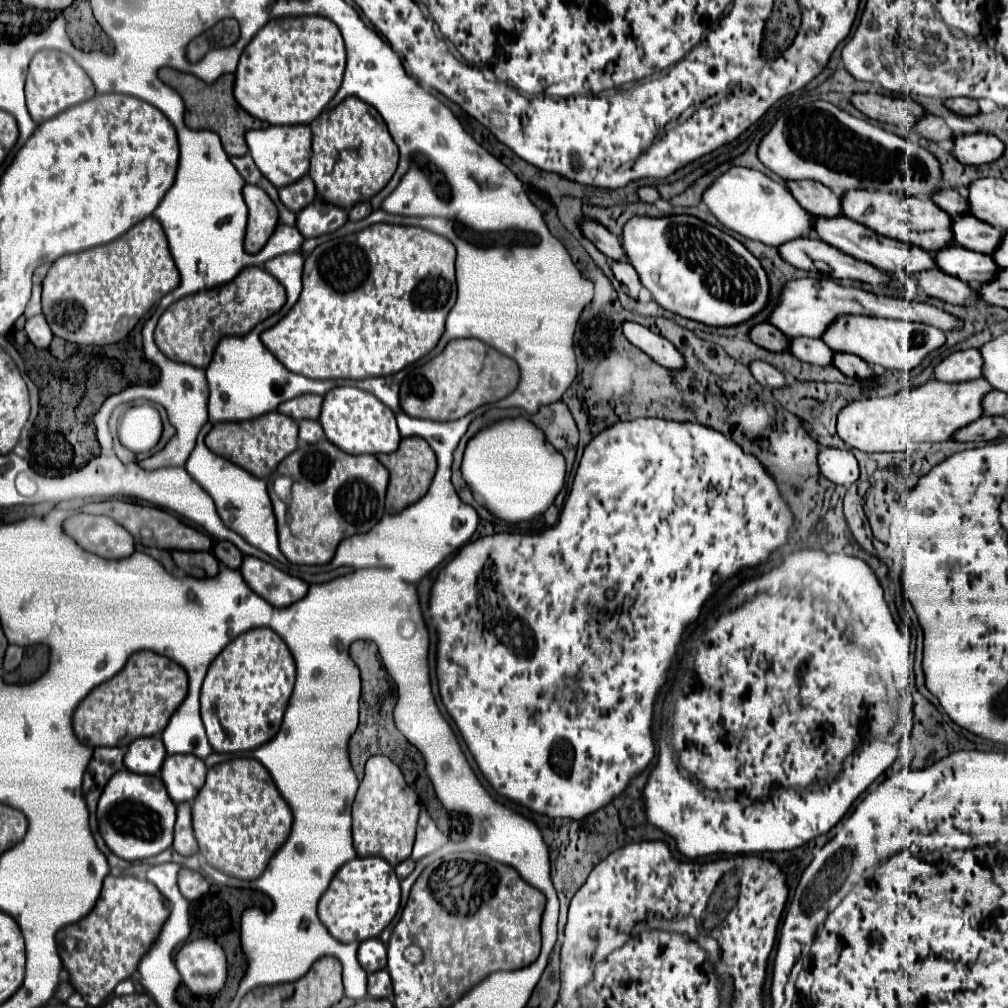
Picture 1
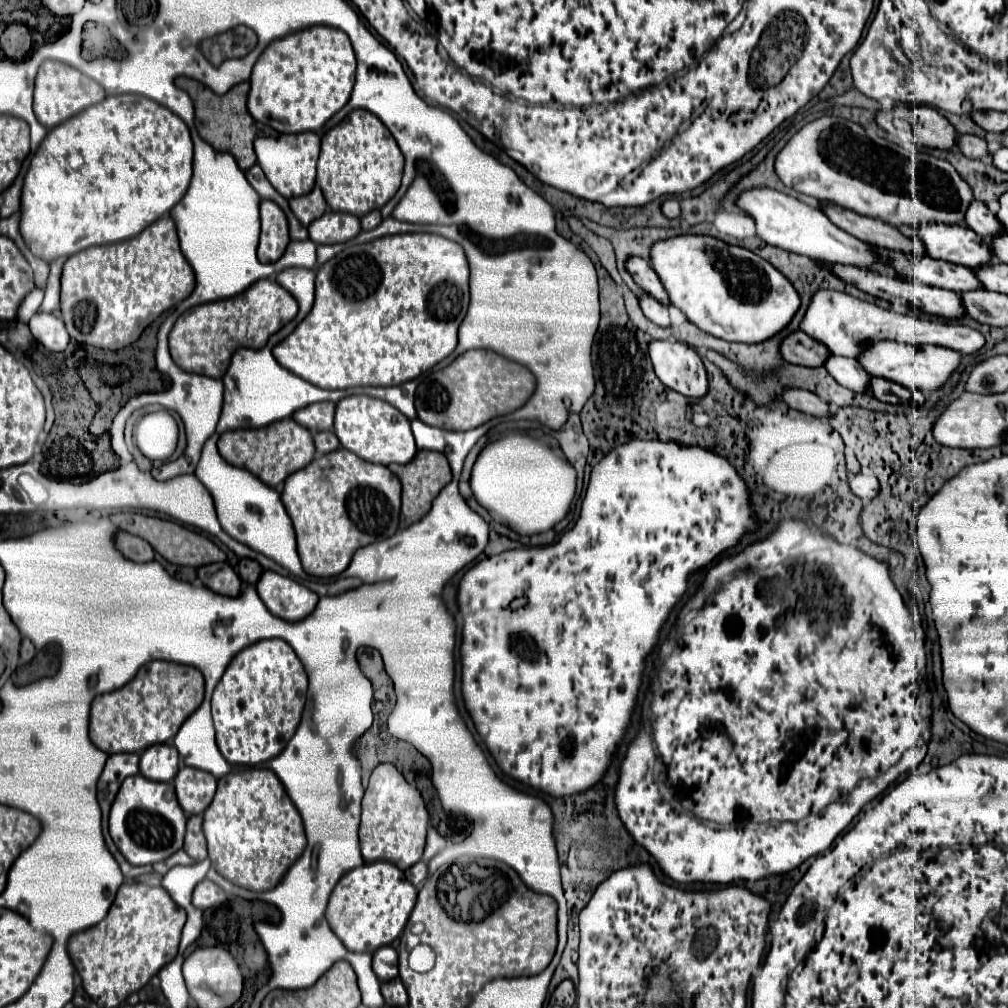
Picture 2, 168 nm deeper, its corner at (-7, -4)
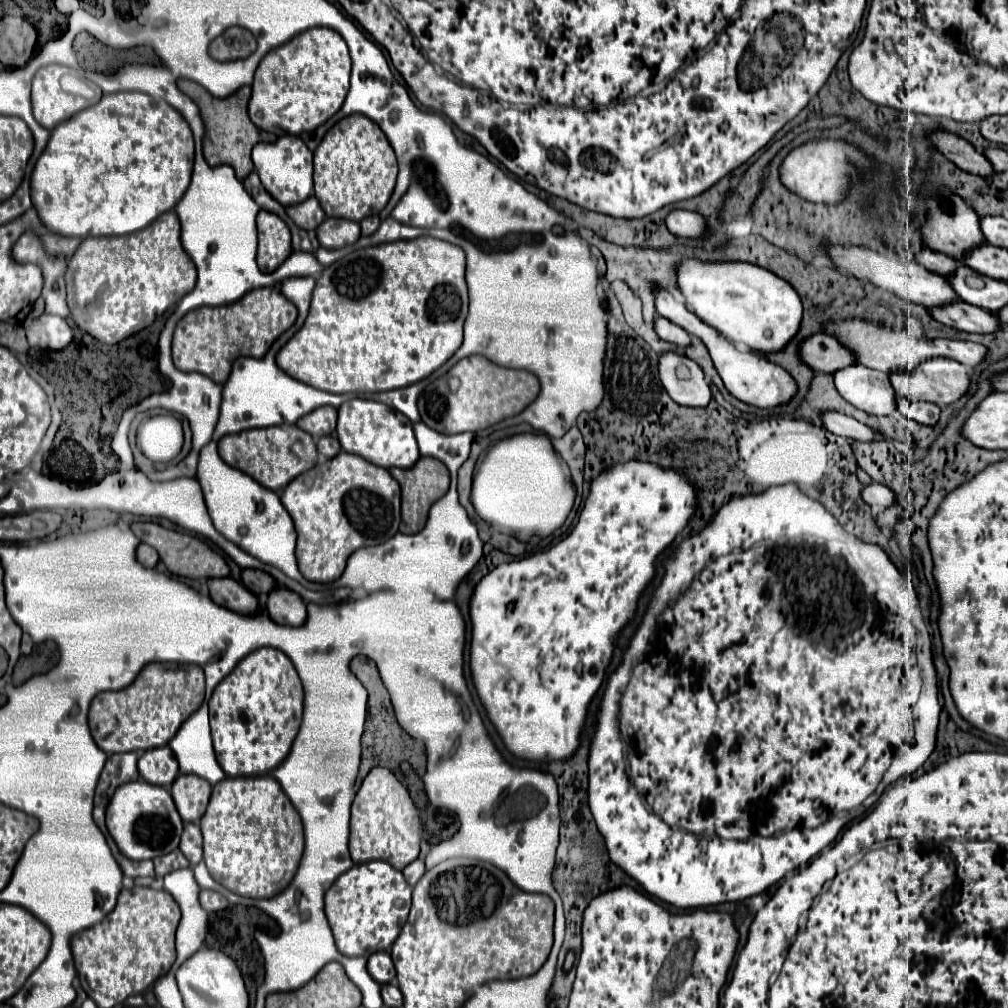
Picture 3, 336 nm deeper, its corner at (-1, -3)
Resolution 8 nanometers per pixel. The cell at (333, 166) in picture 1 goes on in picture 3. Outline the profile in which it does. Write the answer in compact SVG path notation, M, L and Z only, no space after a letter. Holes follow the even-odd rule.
M351 114L339 120L315 150L315 196L327 216L361 222L371 214L379 214L393 194L395 178L395 152L383 130L363 114Z

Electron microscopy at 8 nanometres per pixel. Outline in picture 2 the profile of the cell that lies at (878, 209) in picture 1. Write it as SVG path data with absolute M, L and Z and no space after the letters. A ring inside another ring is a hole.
M927 223L921 225L919 235L927 247L927 255L933 259L943 259L971 269L985 267L993 261L987 241L965 225L949 227L943 223Z

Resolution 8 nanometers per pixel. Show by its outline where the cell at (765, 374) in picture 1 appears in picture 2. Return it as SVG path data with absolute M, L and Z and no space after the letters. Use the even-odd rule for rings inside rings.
M787 389L785 395L783 395L783 399L785 399L785 403L791 409L803 411L807 415L815 415L819 419L829 419L831 413L833 413L833 409L831 409L829 403L825 403L815 393L805 391L805 389Z

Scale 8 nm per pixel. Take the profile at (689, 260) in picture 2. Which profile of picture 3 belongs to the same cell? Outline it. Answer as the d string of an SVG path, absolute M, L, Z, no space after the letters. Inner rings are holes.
M681 258L675 266L677 288L685 304L711 328L755 352L777 352L795 336L801 300L789 282L751 262L705 262Z

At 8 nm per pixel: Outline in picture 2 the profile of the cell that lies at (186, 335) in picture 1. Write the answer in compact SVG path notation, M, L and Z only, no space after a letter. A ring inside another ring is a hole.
M273 279L257 281L241 295L197 305L185 311L175 321L169 333L171 357L183 371L221 379L231 363L233 353L239 347L247 349L265 347L269 337L277 333L281 327L285 327L295 315L297 315L297 301L289 295L289 291L279 287L279 283Z

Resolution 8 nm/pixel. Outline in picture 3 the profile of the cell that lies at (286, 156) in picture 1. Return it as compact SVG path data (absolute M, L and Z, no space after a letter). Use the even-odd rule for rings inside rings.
M285 134L277 142L267 144L259 142L253 146L253 164L259 172L261 184L265 190L277 198L283 206L291 206L297 202L303 202L313 192L313 152L305 146L305 142L299 136Z

